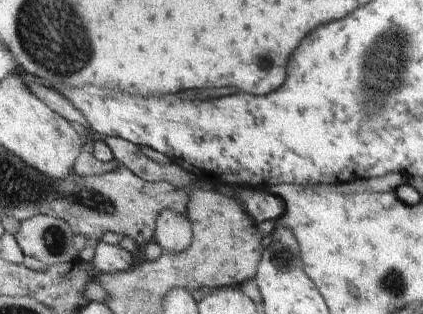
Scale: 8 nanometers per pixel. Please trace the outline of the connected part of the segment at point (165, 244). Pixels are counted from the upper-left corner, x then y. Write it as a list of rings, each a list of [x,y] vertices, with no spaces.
[[[171,210],[160,213],[154,240],[164,253],[181,253],[192,244],[192,226],[186,215]]]

